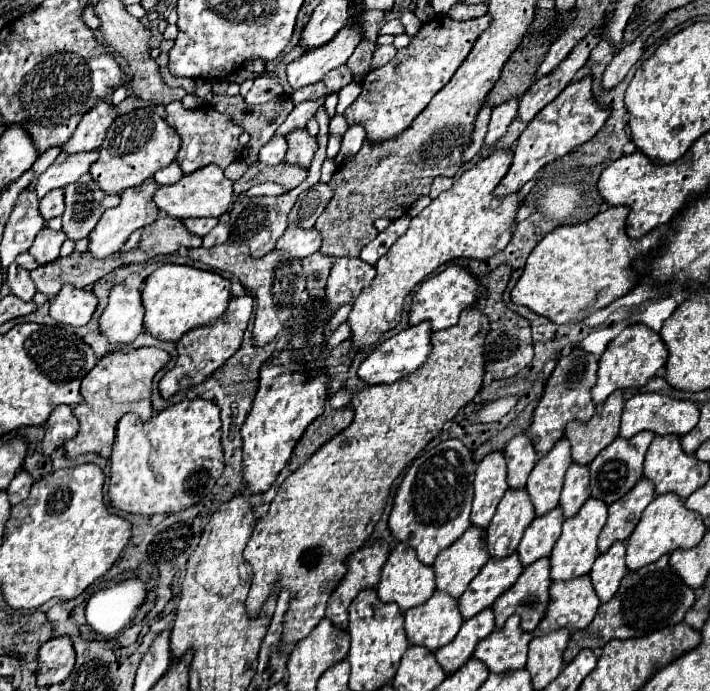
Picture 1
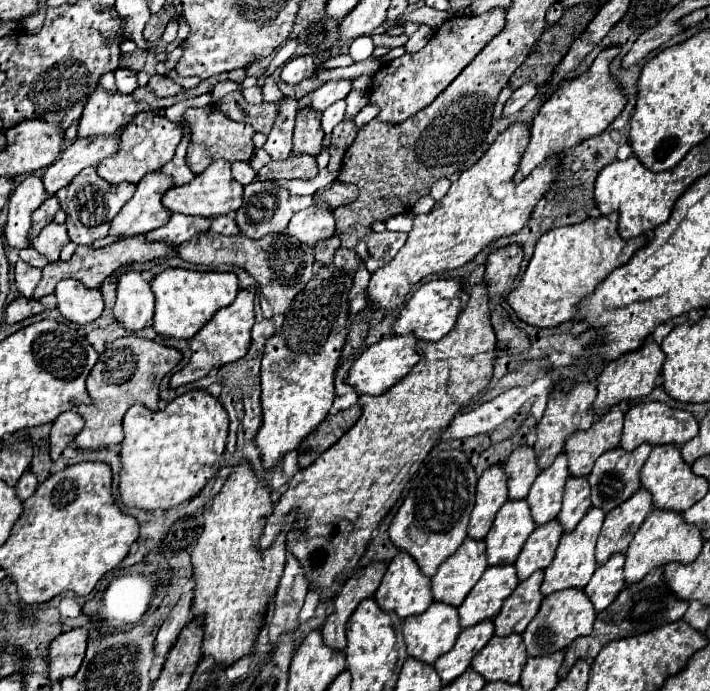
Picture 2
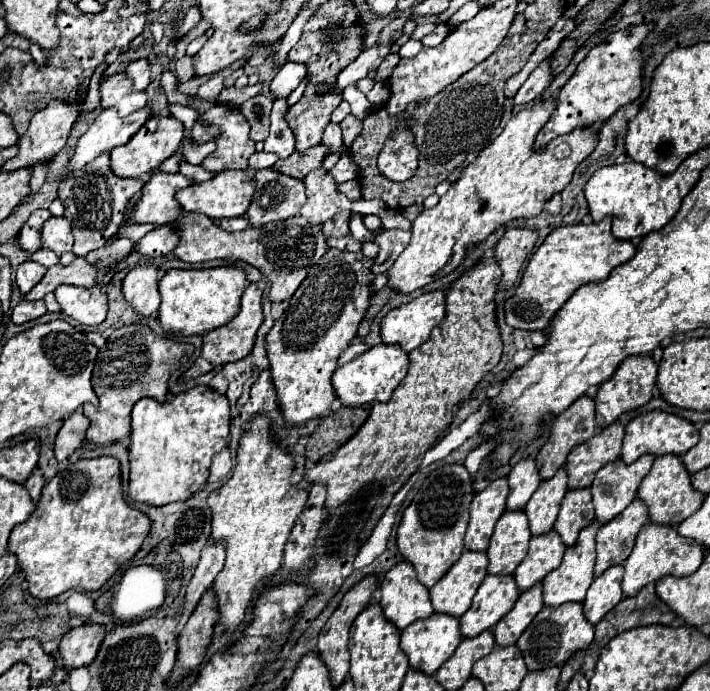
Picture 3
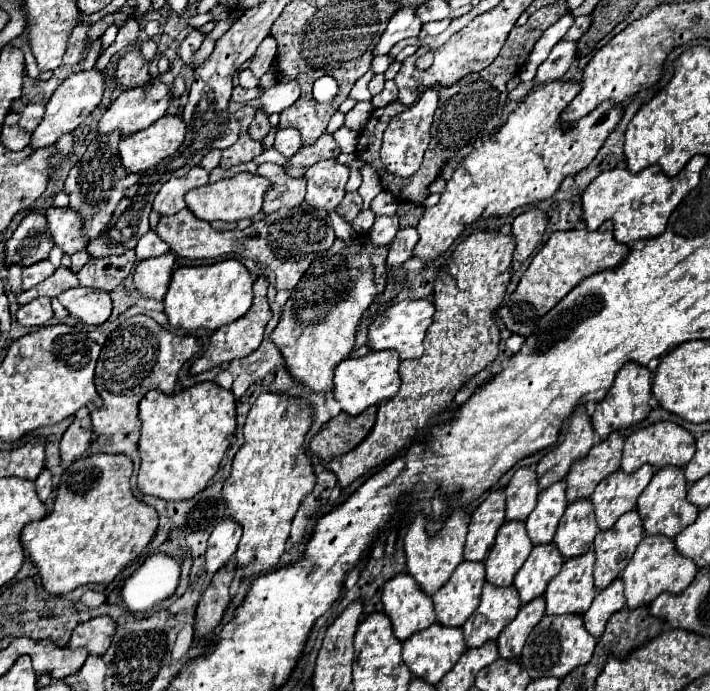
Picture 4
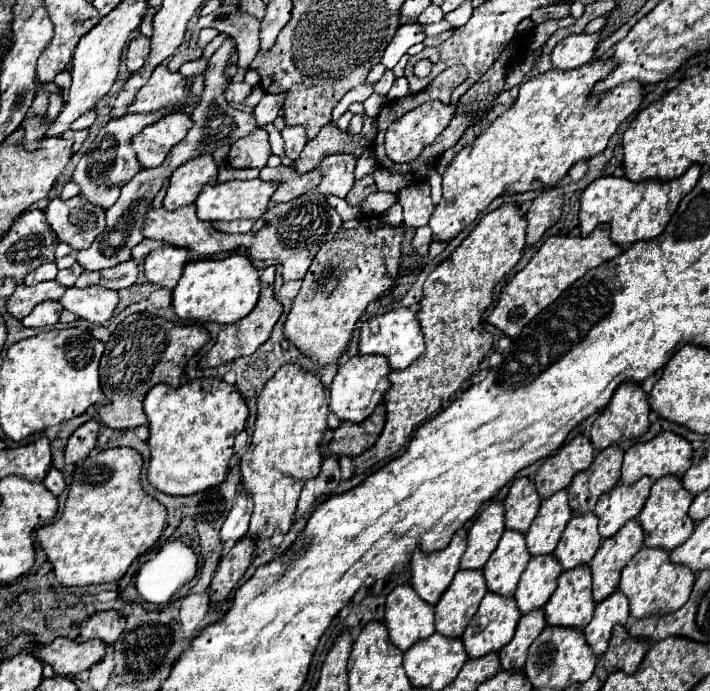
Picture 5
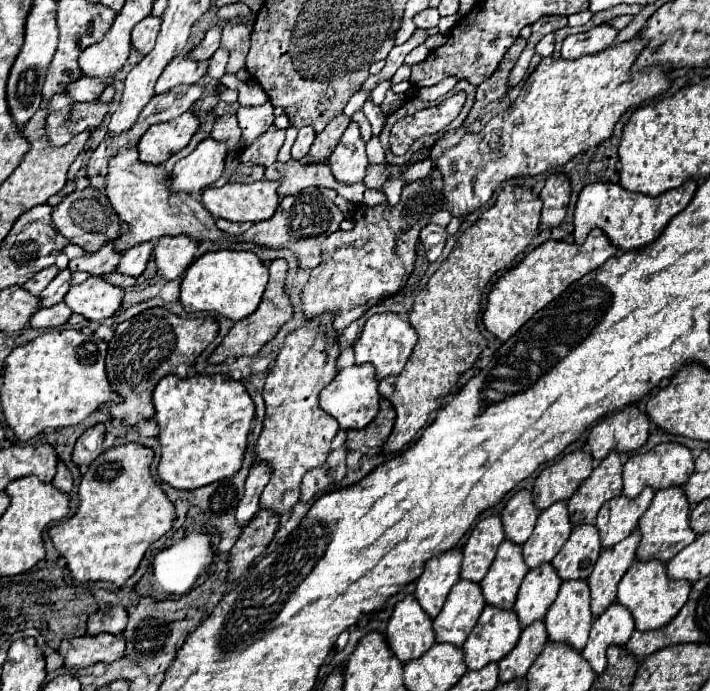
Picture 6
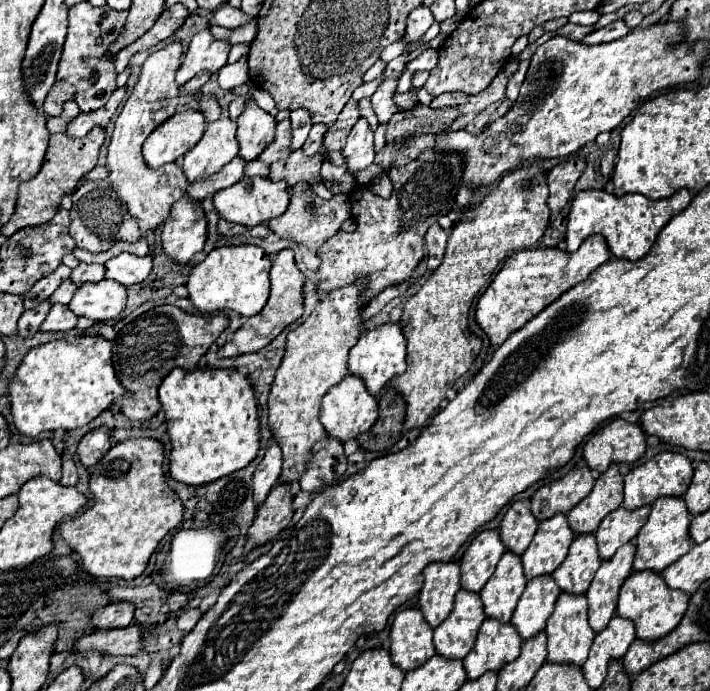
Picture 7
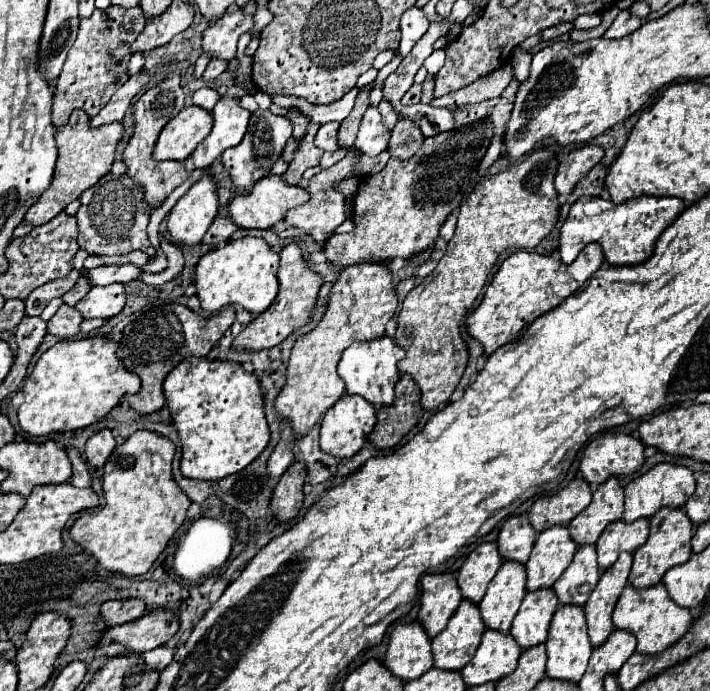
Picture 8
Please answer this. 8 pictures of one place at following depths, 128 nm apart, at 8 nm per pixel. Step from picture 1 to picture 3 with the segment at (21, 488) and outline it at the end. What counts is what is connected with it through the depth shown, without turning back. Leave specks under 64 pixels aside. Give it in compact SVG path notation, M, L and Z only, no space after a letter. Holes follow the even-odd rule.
M34 470L32 472L32 476L26 480L26 490L28 490L28 494L30 494L30 498L36 502L38 498L40 498L40 490L42 490L42 486L44 486L44 478L42 478L42 474L38 472L38 470Z

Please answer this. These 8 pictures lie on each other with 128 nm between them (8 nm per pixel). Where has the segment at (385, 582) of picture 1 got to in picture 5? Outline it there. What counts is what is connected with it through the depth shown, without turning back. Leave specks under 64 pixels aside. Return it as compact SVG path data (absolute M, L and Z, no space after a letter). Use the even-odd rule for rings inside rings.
M400 584L386 596L386 620L384 622L386 622L392 644L396 644L400 650L408 650L416 640L428 638L434 632L434 606L426 604L412 590L410 584Z

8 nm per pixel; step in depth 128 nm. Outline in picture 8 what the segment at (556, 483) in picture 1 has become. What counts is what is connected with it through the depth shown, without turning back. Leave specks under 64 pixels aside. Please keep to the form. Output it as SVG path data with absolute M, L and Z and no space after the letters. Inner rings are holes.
M556 524L538 534L532 548L532 556L526 562L528 590L552 588L560 574L570 566L576 552L576 542L572 540L568 526Z

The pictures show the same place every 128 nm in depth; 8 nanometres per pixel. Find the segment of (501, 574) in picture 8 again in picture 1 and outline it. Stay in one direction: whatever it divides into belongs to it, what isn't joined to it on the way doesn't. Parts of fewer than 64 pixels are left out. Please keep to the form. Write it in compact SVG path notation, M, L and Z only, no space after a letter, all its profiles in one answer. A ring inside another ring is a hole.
M508 488L486 528L490 557L505 558L512 554L534 516L534 506L526 488Z

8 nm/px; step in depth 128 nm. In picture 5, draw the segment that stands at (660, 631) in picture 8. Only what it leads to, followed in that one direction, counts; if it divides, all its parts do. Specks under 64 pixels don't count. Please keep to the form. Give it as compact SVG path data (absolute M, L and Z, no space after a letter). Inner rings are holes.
M644 546L624 566L618 588L630 600L630 616L638 620L654 612L674 612L688 600L692 592L692 584L694 584L694 572L690 572L690 568L684 564L674 564L670 560L668 550Z

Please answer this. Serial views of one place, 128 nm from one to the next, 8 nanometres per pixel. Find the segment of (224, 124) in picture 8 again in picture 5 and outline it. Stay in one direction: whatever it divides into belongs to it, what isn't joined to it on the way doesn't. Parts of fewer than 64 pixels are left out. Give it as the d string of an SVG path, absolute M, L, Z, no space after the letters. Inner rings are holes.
M200 156L196 160L190 160L188 164L182 164L170 178L164 196L164 208L176 210L180 206L192 204L204 184L216 184L216 174L218 168L212 156Z

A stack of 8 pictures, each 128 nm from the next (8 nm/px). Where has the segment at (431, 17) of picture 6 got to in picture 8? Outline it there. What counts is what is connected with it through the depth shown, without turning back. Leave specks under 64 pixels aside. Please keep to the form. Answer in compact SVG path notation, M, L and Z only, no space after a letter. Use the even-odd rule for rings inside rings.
M412 6L402 14L402 20L400 20L402 40L400 40L400 46L398 46L398 56L400 58L406 58L410 54L414 44L426 34L428 26L430 26L430 22L424 16L422 8L418 8L418 6Z

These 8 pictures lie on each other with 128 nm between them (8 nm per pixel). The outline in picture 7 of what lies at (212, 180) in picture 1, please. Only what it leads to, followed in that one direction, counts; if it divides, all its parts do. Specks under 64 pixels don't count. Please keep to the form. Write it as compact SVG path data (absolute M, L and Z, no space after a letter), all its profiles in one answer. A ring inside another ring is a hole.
M258 176L242 178L234 186L218 190L214 194L214 208L222 218L250 228L280 216L286 210L286 206L288 206L288 186L284 182L272 182L270 178L258 178Z

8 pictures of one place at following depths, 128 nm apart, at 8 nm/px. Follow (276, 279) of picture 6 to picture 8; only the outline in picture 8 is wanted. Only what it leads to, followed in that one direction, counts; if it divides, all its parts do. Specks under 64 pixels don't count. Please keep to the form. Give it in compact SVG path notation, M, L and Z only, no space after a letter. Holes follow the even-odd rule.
M288 244L282 248L280 252L280 268L278 268L278 284L280 284L280 290L278 290L278 296L274 300L274 304L264 310L264 314L258 314L246 328L244 332L240 332L236 336L236 340L232 342L232 348L234 350L264 350L264 348L272 348L276 344L280 344L282 340L286 340L286 336L300 328L302 324L306 324L312 308L314 308L314 302L316 302L316 296L318 296L318 288L322 286L322 278L320 274L312 272L306 262L302 260L302 254L300 254L300 248L296 244Z

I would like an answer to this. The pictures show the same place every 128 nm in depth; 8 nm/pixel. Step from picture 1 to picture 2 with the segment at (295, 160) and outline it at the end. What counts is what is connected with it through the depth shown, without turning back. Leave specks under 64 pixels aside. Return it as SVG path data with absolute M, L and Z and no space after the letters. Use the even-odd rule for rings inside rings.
M298 112L292 154L318 156L322 148L322 140L324 140L324 130L320 126L320 114L318 112Z

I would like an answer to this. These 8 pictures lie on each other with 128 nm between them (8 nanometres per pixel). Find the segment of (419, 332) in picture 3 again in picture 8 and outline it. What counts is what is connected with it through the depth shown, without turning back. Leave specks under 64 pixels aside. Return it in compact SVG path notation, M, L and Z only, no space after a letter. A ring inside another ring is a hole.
M382 336L374 340L364 340L364 342L354 342L344 354L338 364L340 378L346 384L348 394L358 394L366 398L374 406L382 404L392 404L394 400L394 384L398 382L398 368L396 364L404 358L404 348L400 348L394 338Z

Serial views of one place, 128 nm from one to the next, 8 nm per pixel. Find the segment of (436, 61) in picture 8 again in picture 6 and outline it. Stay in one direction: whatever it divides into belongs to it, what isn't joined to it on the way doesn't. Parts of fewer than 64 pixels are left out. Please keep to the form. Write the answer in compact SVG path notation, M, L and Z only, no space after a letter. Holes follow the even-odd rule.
M420 44L418 48L414 48L414 50L412 50L412 52L406 56L406 60L404 60L404 62L412 66L412 64L418 64L418 62L422 62L426 56L428 56L428 48L426 48L424 44Z

